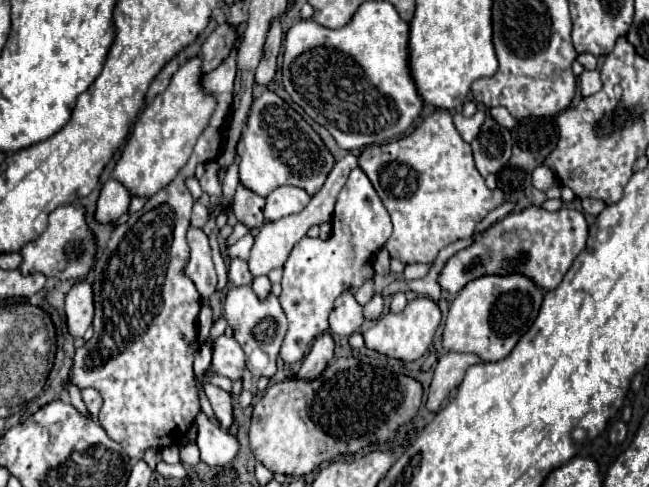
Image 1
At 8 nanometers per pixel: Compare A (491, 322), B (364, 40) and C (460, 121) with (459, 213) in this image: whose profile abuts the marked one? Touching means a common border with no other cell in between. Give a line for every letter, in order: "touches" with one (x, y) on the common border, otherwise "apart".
A: apart
B: touches (387, 141)
C: touches (457, 130)

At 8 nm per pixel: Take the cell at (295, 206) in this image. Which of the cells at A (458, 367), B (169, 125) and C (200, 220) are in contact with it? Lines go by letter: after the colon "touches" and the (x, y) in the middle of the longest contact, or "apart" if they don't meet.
A: apart
B: apart
C: apart

